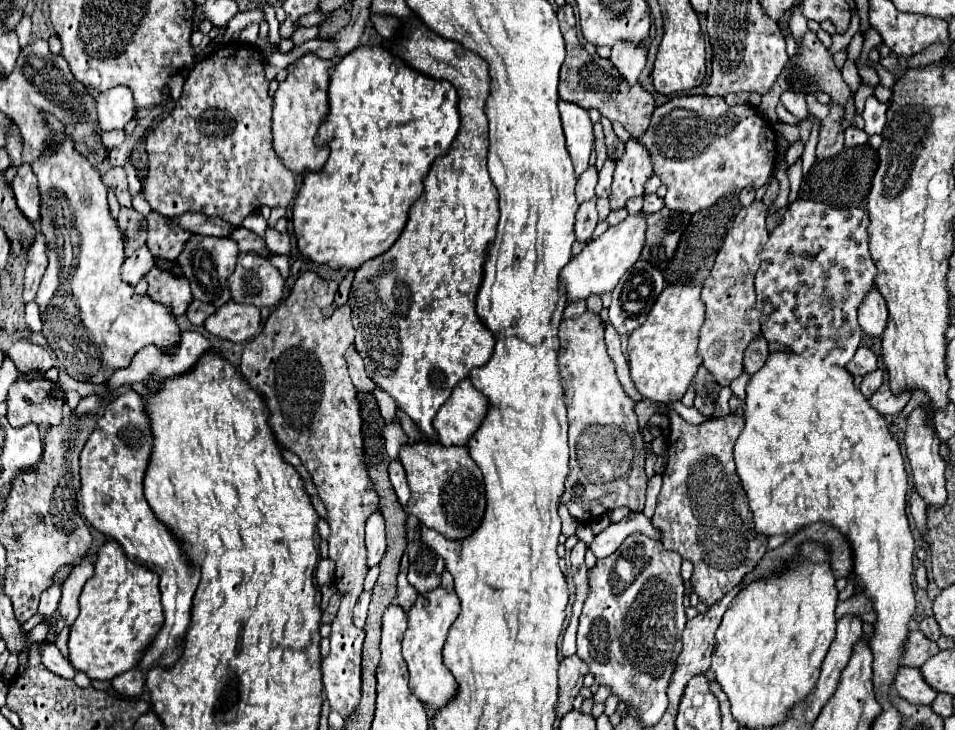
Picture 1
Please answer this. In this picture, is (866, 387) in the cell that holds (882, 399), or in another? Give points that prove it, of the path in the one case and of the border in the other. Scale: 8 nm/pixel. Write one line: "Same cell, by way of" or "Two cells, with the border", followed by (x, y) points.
Two cells, with the border (867, 398), (870, 398), (872, 396), (872, 393), (875, 393), (882, 386), (884, 379), (883, 367)

